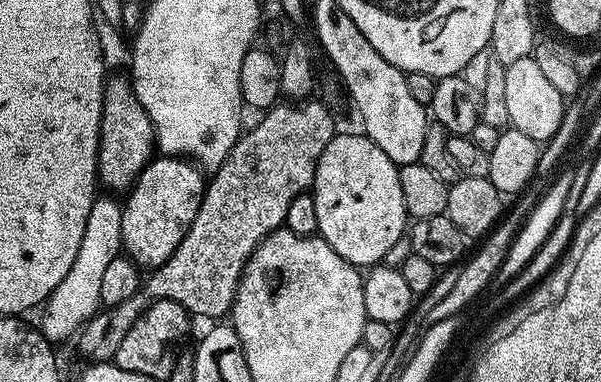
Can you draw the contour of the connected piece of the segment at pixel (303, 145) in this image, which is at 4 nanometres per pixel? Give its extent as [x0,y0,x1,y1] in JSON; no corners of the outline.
[76,102,335,361]

